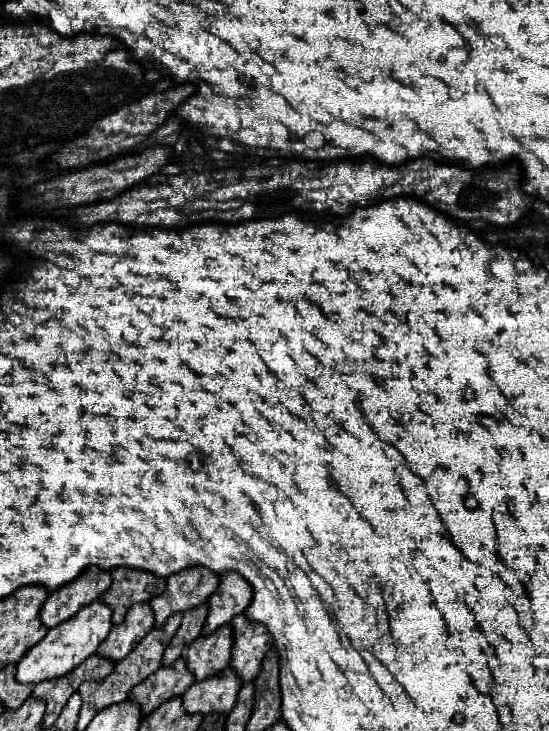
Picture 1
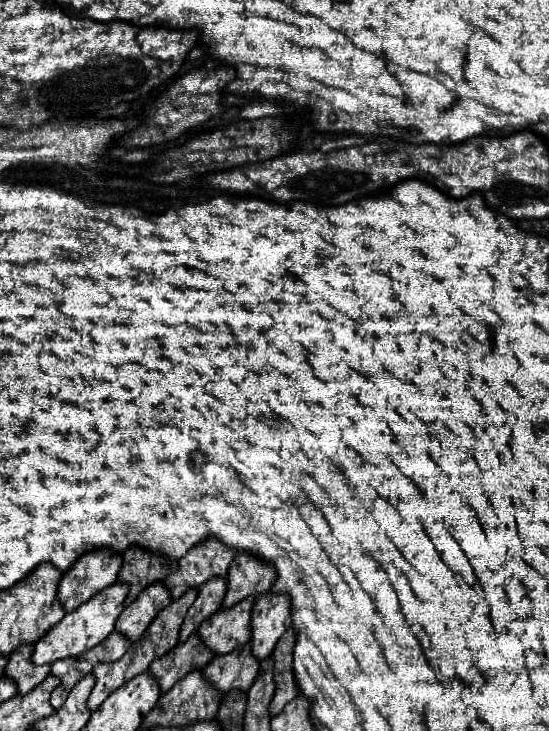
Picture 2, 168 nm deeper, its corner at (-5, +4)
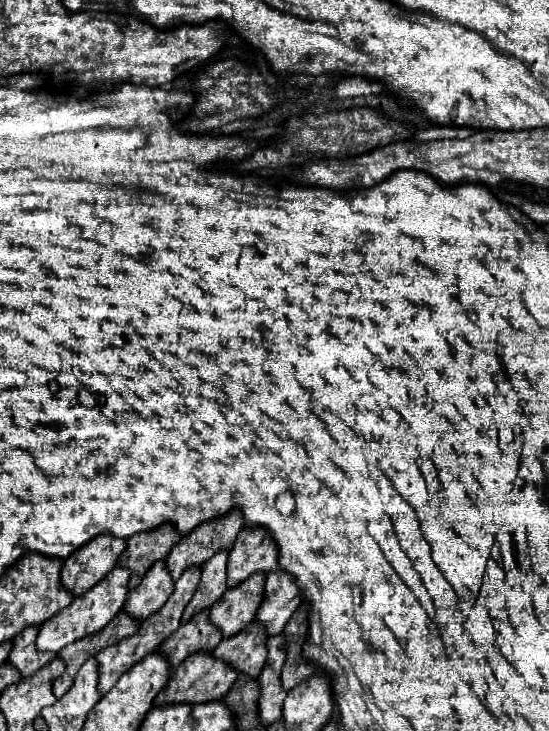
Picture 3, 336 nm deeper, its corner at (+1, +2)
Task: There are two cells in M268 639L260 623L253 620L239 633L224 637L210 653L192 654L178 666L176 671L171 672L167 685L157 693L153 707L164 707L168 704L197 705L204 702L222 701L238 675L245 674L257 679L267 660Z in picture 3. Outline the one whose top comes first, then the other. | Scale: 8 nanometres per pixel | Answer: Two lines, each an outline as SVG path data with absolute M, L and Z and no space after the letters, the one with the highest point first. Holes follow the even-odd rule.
M253 620L239 633L224 637L210 653L228 664L238 675L245 674L257 679L267 660L268 639L260 623Z
M197 652L186 658L176 671L171 672L167 685L157 693L153 707L164 707L168 704L197 705L204 702L222 701L237 678L238 672L235 672L225 662L214 658L211 653Z

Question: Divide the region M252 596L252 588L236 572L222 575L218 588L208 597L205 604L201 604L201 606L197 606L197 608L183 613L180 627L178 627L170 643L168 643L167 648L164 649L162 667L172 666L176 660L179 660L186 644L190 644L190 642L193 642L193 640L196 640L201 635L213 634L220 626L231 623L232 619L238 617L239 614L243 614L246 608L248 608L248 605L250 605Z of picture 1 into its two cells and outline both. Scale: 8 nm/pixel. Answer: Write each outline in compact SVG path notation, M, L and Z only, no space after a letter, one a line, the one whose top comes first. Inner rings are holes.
M236 572L222 575L218 588L205 602L208 612L201 635L213 634L220 626L231 623L232 619L243 614L252 596L252 588Z
M201 604L201 606L197 606L193 610L183 613L180 627L178 627L175 636L168 643L167 648L164 649L162 667L172 666L176 660L181 658L183 648L186 647L186 644L190 644L190 642L201 636L207 612L208 606Z

